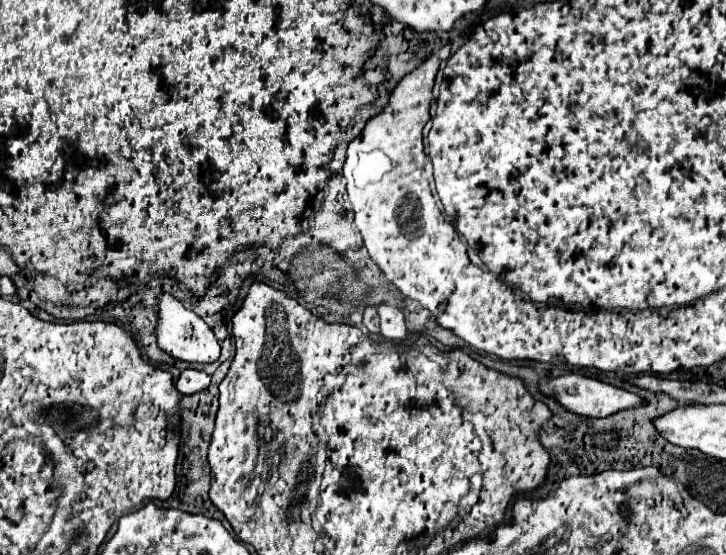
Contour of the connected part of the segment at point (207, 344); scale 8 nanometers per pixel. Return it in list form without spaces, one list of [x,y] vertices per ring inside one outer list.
[[[171,294],[159,296],[159,316],[161,318],[157,324],[157,342],[173,358],[183,360],[183,362],[215,362],[221,356],[221,346],[215,338],[211,326],[207,326],[201,316],[187,310]]]

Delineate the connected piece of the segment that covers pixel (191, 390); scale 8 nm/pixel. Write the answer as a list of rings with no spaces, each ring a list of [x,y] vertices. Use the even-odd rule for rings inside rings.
[[[183,370],[179,380],[177,380],[177,390],[185,396],[189,394],[195,394],[195,392],[201,392],[201,390],[207,390],[211,384],[211,376],[201,372],[201,370]]]

